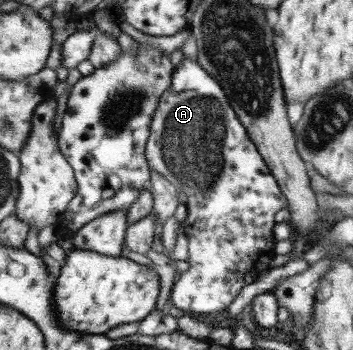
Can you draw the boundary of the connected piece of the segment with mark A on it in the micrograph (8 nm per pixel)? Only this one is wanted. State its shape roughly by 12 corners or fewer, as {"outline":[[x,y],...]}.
{"outline":[[183,58],[150,167],[187,195],[172,303],[226,310],[291,203],[224,86]]}

